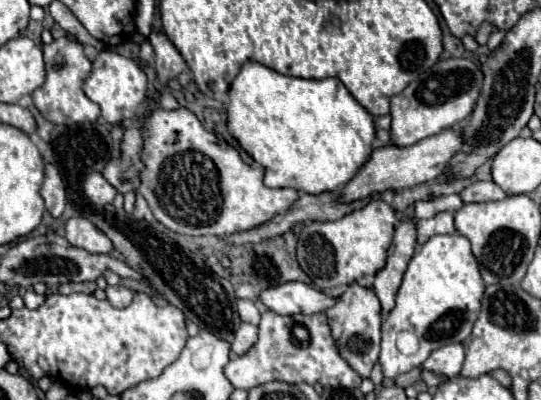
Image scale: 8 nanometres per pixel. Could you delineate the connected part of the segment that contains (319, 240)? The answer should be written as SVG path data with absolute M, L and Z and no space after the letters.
M371 199L365 207L351 211L337 221L313 221L303 227L297 243L299 265L311 277L315 287L323 291L351 285L363 275L375 275L385 263L385 253L393 239L393 223L395 211L381 199Z

